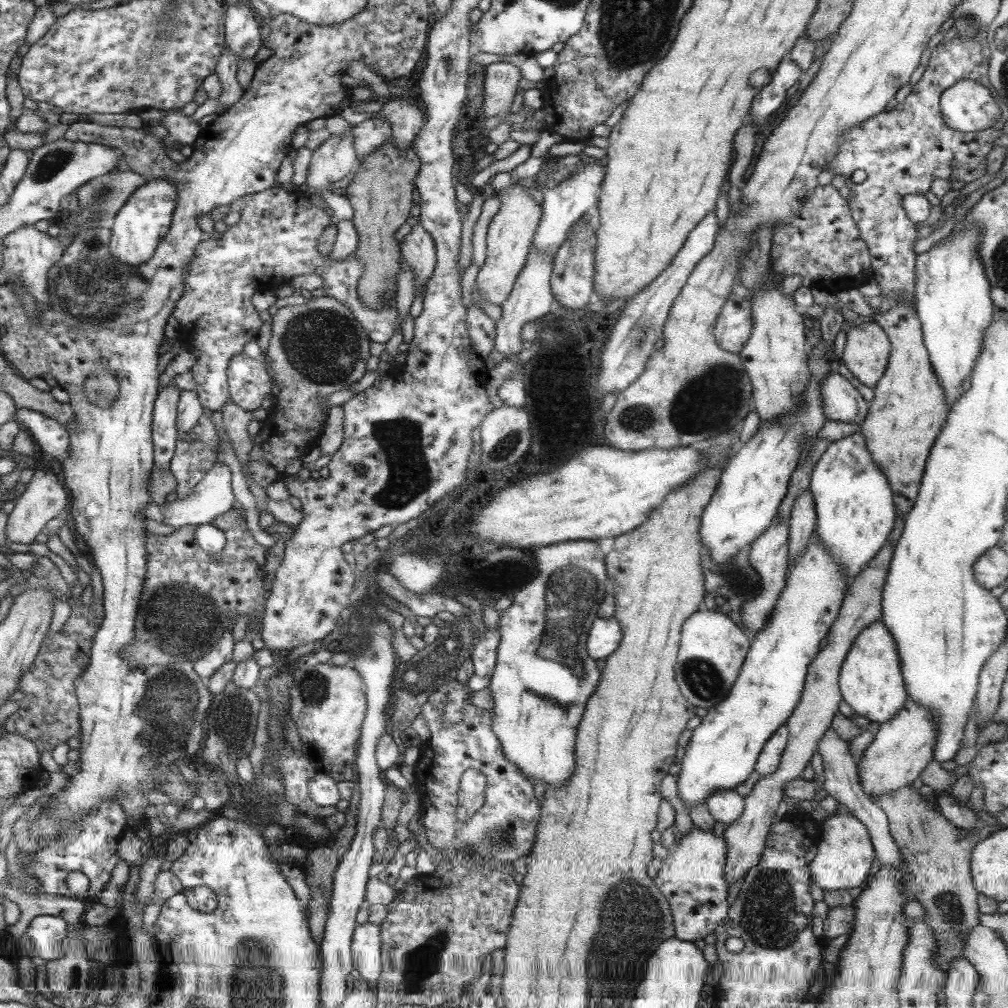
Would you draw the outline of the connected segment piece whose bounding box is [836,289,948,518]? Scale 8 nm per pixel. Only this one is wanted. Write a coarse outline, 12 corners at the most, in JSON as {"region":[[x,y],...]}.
{"region":[[836,293],[892,341],[859,433],[897,492],[916,503],[947,419],[911,304],[881,313]]}

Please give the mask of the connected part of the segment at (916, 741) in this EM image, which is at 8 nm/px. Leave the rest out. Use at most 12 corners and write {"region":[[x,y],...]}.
{"region":[[907,701],[856,760],[871,802],[932,762],[938,728]]}

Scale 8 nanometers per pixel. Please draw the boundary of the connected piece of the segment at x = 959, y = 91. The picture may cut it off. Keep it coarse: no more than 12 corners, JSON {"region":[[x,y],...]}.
{"region":[[959,80],[940,97],[944,126],[983,131],[1001,118],[989,87]]}

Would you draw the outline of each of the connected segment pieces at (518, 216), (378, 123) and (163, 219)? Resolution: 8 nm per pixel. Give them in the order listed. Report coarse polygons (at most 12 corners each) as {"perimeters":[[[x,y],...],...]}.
{"perimeters":[[[515,179],[487,226],[478,294],[500,306],[543,215]],[[367,120],[351,128],[357,164],[391,135],[390,124]],[[178,184],[141,186],[112,227],[111,252],[147,263],[168,236]]]}

